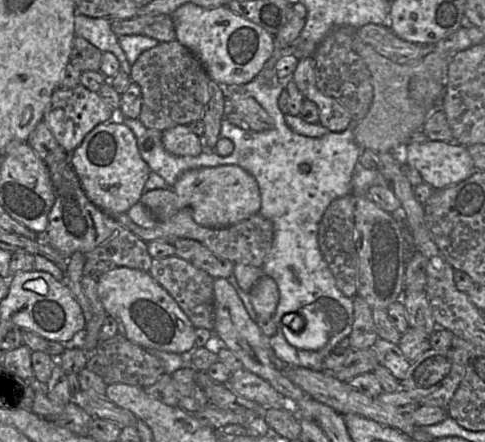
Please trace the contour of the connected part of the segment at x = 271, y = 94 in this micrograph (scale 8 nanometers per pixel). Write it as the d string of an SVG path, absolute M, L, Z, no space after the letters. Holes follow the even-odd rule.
M273 67L272 69L264 69L262 68L261 71L258 73L258 75L250 82L243 84L241 86L228 86L230 88L238 88L239 92L244 92L247 95L251 96L254 98L257 103L260 104L260 106L268 113L268 115L272 118L273 120L273 127L269 130L262 131L262 132L255 132L252 130L246 130L242 128L238 128L232 124L230 124L225 118L221 120L221 126L220 126L220 138L228 138L230 139L233 144L234 144L234 150L232 153L226 157L222 157L218 155L216 152L207 149L204 144L203 144L203 150L201 154L198 156L178 156L178 155L173 155L169 152L167 152L163 146L162 143L162 131L155 130L155 129L150 129L147 128L142 124L139 119L133 119L133 118L123 118L123 123L128 126L132 132L134 133L136 140L137 140L137 146L139 153L142 157L142 159L148 164L150 167L151 171L157 173L160 175L167 185L169 187L173 187L179 177L186 171L195 169L195 168L200 168L200 167L216 167L216 166L221 166L221 165L237 165L243 168L245 171L247 171L249 174L251 174L257 181L259 190L260 190L260 196L261 196L261 207L259 210L259 214L262 215L263 217L269 219L273 223L274 227L274 239L272 243L272 248L267 255L267 257L264 260L263 265L261 266L264 275L268 275L271 278L275 280L278 286L279 290L279 301L278 305L276 307L276 311L272 316L272 319L274 323L277 326L277 331L276 333L268 338L268 342L271 346L271 348L274 350L276 356L281 359L282 361L286 362L290 366L297 366L297 367L304 367L316 371L323 371L323 360L324 358L333 350L333 348L345 337L348 337L351 333L352 330L352 324L353 324L353 300L352 298L349 298L345 296L336 286L336 281L335 278L330 271L327 263L323 259L323 256L321 254L319 244L318 244L318 226L319 222L327 209L327 207L330 205L330 203L340 197L346 196L351 193L351 180L353 173L356 168L356 164L358 162L358 158L361 154L361 149L355 142L354 139L354 123L351 122L350 125L342 132L329 132L325 127L323 127L319 122L316 124L309 124L305 121L303 121L299 115L297 116L291 116L291 115L284 115L279 107L278 107L278 98L281 94L281 92L284 90L284 81L281 81L276 73L275 73L275 68ZM302 163L307 163L310 166L310 171L308 173L302 173L299 170L299 165ZM297 313L300 314L304 320L305 320L305 326L301 331L293 331L289 326L295 321L295 316L297 316Z

